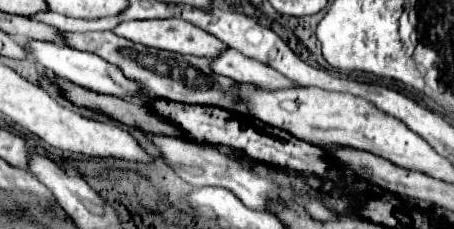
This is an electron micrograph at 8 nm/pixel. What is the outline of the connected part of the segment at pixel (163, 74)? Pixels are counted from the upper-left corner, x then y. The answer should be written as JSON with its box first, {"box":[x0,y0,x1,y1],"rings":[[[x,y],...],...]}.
{"box":[61,32,245,114],"rings":[[[61,32],[61,40],[69,48],[93,52],[105,58],[109,64],[121,68],[125,78],[133,78],[135,82],[141,82],[141,86],[145,86],[145,92],[151,96],[173,100],[173,102],[185,102],[185,104],[213,104],[225,110],[235,110],[235,112],[245,114],[245,106],[237,102],[233,94],[227,92],[233,86],[233,80],[211,72],[207,58],[149,48],[143,44],[129,42],[127,38],[115,36],[113,32],[83,32],[83,34]]]}

